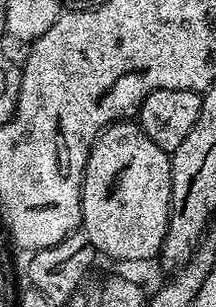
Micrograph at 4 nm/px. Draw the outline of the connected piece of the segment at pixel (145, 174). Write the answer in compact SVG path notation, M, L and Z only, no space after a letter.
M136 121L113 122L98 136L81 181L80 224L98 255L105 257L106 254L117 262L149 262L160 255L167 236L172 167L170 151L159 148L159 144L155 144Z

